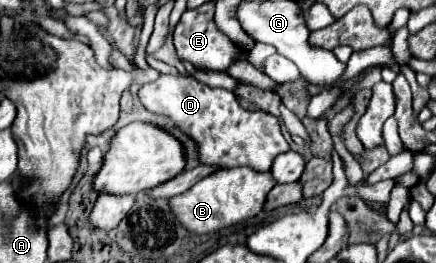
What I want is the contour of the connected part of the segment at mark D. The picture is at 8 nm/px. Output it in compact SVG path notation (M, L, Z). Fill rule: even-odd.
M160 74L156 82L142 86L138 96L150 112L168 114L198 142L202 164L222 168L250 166L256 172L268 172L274 158L290 150L276 116L262 110L246 110L230 90L212 88L192 76Z

